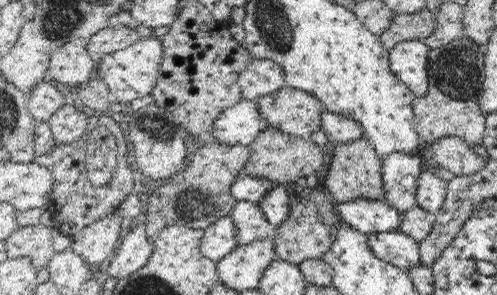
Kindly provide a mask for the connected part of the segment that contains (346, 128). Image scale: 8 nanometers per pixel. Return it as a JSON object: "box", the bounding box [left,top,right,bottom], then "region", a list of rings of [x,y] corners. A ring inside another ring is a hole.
{"box":[321,110,365,144],"region":[[[327,110],[321,114],[321,130],[328,134],[329,140],[337,144],[348,143],[365,135],[365,129],[355,119]]]}

